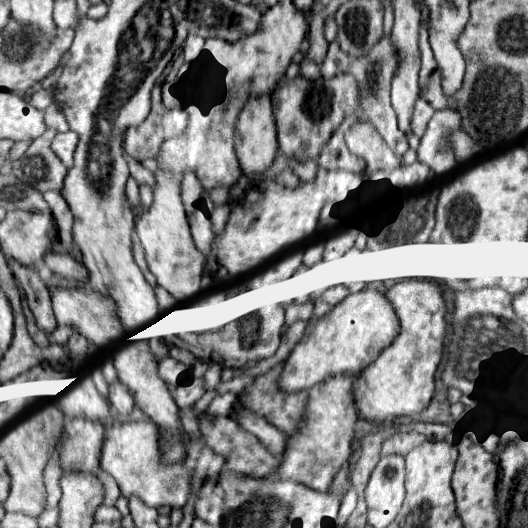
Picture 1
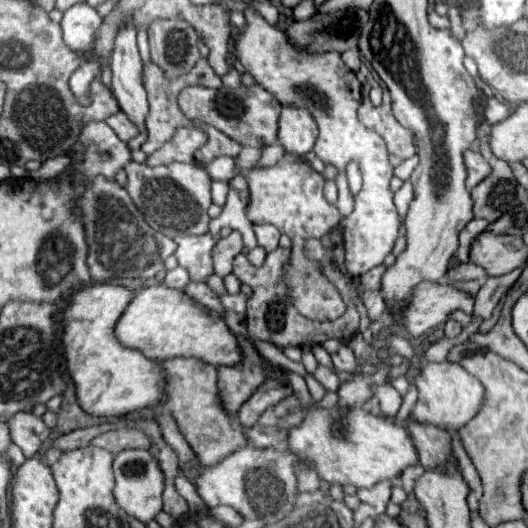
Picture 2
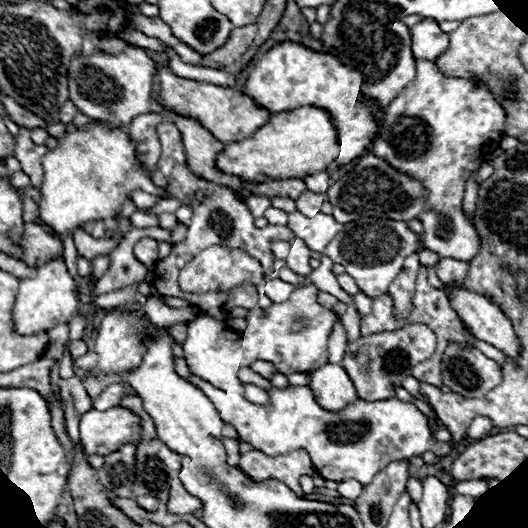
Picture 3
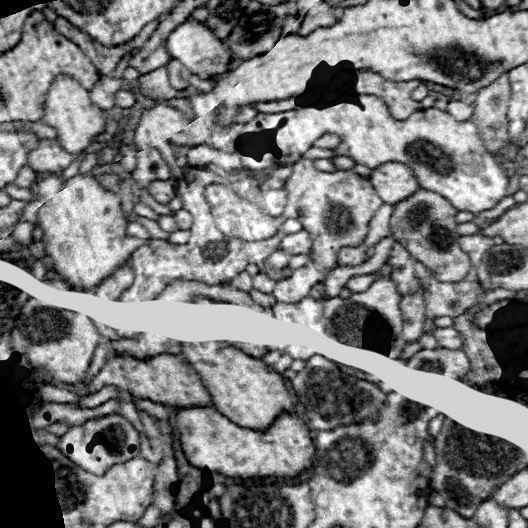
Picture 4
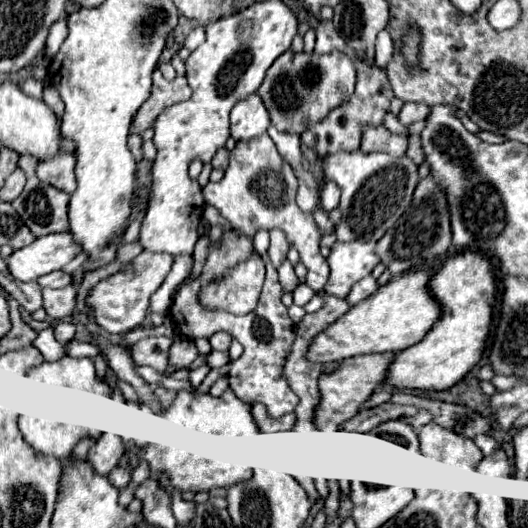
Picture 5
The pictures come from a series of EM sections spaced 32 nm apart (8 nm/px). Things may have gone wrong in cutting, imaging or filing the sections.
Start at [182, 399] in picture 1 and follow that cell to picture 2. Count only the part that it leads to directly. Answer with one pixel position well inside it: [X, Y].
[328, 379]

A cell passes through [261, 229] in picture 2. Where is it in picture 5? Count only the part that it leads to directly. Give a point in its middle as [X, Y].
[279, 245]

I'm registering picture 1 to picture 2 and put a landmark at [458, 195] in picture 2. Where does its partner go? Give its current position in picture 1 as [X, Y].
[79, 177]

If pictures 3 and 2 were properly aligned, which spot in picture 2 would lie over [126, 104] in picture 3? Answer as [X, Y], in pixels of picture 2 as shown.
[258, 464]

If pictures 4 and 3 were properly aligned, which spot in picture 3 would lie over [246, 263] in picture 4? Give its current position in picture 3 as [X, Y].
[251, 225]

